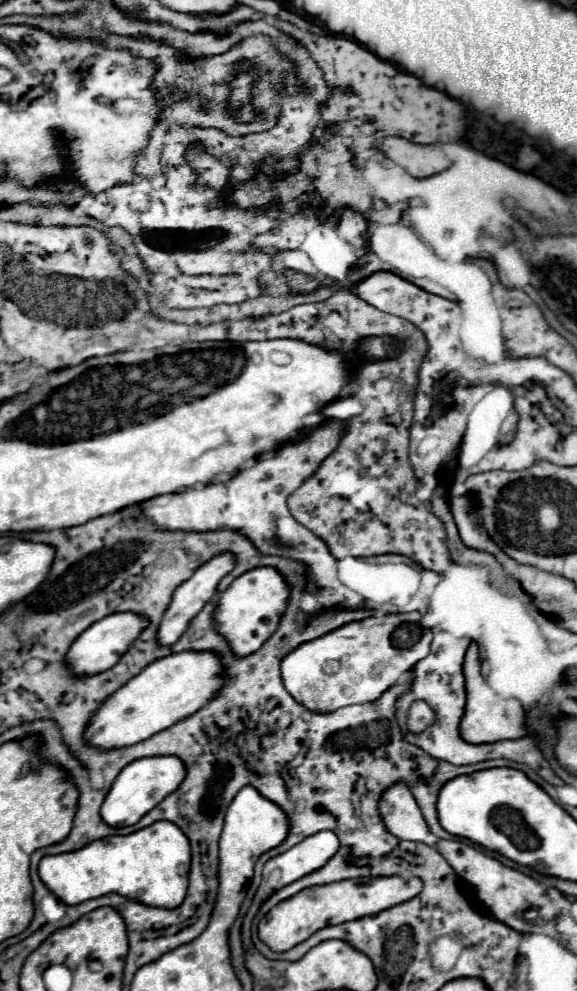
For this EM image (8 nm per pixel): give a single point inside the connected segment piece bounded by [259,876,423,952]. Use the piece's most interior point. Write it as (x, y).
(294, 920)

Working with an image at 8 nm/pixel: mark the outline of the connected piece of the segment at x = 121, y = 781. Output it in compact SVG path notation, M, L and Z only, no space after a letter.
M149 756L127 764L117 780L113 782L103 806L101 816L109 826L131 826L139 822L151 808L155 808L163 798L173 794L185 780L185 764L179 756Z

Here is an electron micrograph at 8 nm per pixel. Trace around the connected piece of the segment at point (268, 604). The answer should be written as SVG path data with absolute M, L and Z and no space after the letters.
M261 566L239 576L223 594L217 596L215 620L219 624L219 632L227 638L235 654L253 654L269 640L269 636L275 634L281 616L285 614L289 594L291 586L285 582L281 572L273 566Z

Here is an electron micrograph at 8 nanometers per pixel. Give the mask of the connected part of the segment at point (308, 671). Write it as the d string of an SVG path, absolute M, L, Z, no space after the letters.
M421 612L369 616L343 624L341 628L301 644L285 656L285 664L281 664L281 676L287 692L299 704L317 714L375 702L385 690L397 684L401 674L411 670L431 652L433 632L419 624L421 618Z

